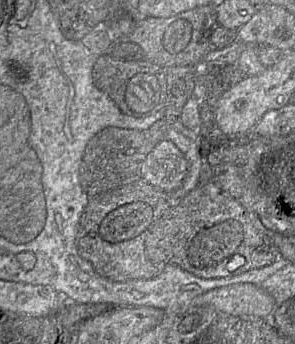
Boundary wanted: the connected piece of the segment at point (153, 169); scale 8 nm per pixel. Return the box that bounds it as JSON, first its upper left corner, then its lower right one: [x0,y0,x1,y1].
[142,138,187,194]

